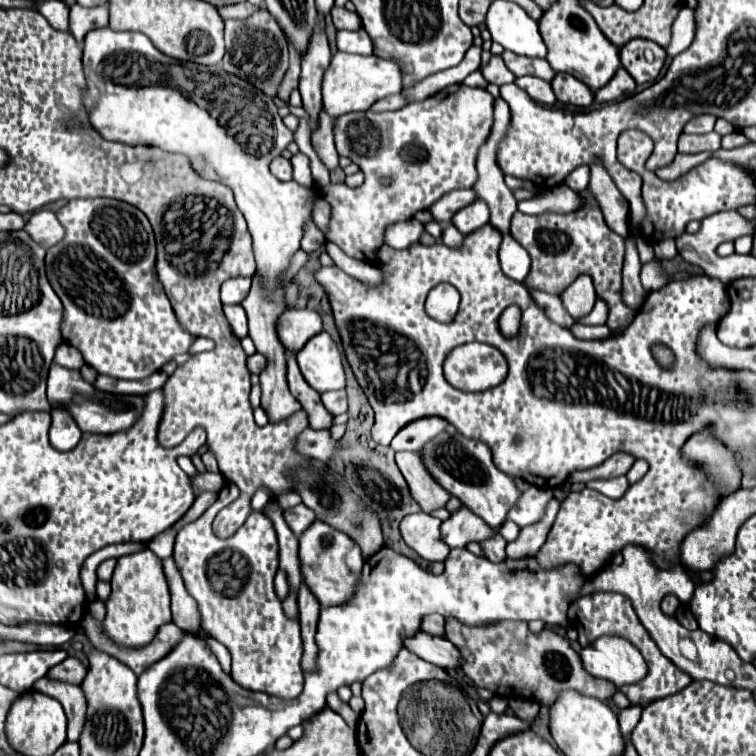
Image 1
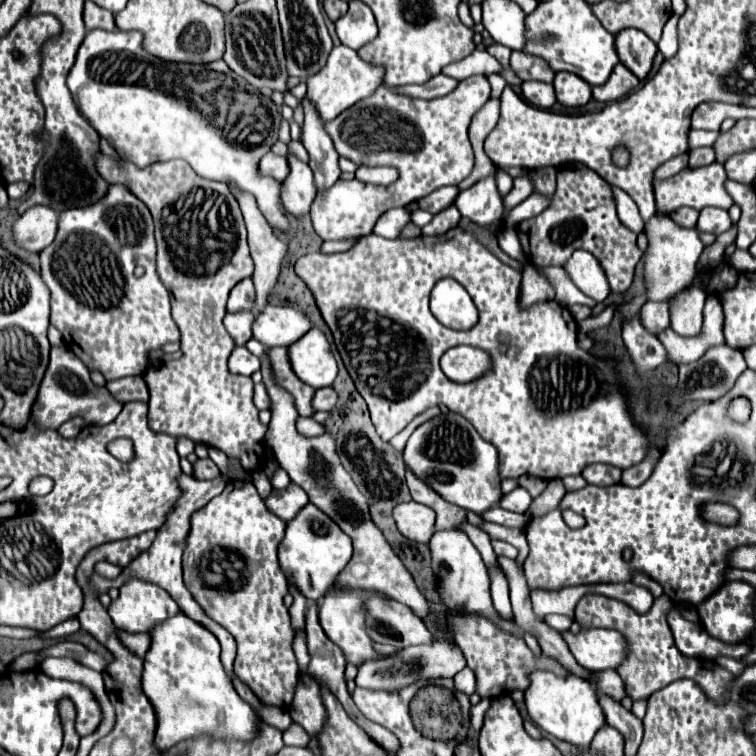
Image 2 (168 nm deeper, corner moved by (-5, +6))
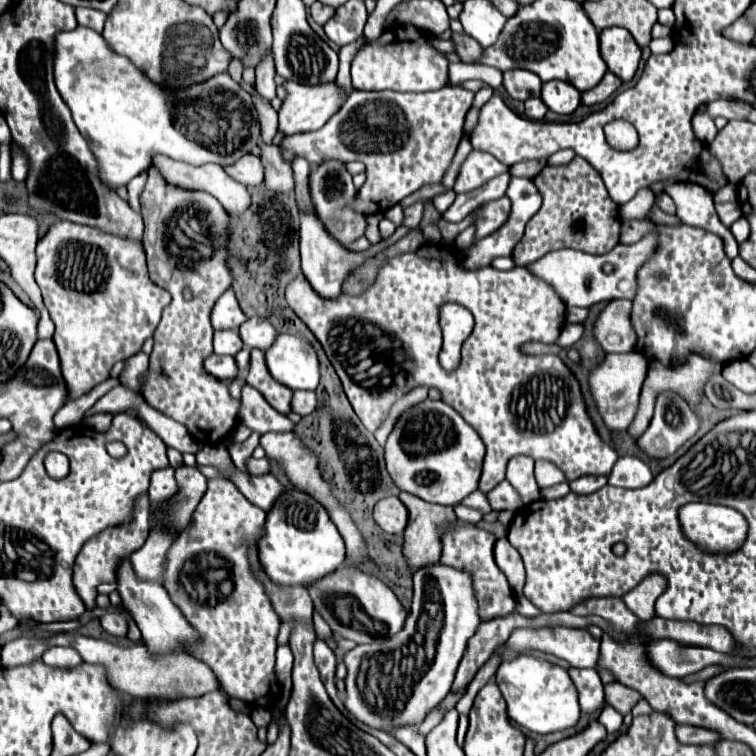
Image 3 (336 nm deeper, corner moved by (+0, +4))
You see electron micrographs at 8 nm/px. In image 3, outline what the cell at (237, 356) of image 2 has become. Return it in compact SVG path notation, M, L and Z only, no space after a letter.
M211 354L205 362L203 368L213 374L215 378L235 378L237 376L237 368L235 368L235 360L231 356L217 356Z

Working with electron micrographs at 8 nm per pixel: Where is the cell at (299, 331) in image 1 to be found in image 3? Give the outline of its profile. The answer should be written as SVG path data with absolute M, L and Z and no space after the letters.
M253 316L241 324L239 336L245 346L267 350L273 344L273 340L277 338L277 330L265 318Z

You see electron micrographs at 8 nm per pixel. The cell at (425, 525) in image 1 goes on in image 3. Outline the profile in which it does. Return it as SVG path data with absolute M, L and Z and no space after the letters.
M389 496L375 504L373 518L383 532L403 534L403 530L407 526L407 508L403 506L403 502L397 496Z

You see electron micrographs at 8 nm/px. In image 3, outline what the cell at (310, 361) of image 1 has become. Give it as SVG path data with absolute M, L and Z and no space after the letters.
M279 334L265 350L265 364L273 378L291 390L315 390L319 384L317 354L303 338Z

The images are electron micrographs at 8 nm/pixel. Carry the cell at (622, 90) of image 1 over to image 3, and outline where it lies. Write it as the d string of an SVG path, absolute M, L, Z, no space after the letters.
M607 72L607 74L603 76L603 80L601 80L595 88L585 90L585 92L581 94L581 102L583 102L585 106L601 104L601 102L605 102L605 100L607 100L619 86L621 86L621 80L619 80L615 74Z

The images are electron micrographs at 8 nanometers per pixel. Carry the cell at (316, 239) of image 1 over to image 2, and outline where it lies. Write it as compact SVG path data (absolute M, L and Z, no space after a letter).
M288 156L290 162L290 174L282 182L282 202L284 208L292 216L308 216L310 214L310 204L316 196L316 186L314 186L314 176L308 164L300 162L294 156Z

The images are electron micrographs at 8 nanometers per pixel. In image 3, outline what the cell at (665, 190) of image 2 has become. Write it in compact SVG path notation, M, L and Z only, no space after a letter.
M727 184L723 190L719 190L715 194L715 202L735 202L737 200L737 186L735 184Z

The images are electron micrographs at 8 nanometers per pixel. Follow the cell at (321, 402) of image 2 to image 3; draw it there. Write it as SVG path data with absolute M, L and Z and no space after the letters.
M297 390L293 392L293 400L291 400L291 412L299 414L299 416L307 416L315 410L317 406L317 398L315 398L315 392L303 392L303 390Z

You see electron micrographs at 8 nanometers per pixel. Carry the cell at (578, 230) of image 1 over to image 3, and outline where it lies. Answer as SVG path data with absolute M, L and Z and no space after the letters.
M575 156L563 166L545 166L535 178L543 194L543 206L525 226L523 238L513 248L515 266L529 266L551 250L575 248L587 254L605 254L619 242L619 206L609 198L599 172L593 166Z

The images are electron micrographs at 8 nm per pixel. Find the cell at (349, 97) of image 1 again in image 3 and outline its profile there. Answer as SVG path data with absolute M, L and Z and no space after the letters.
M285 82L283 88L287 96L279 110L277 126L283 136L319 130L347 98L347 94L341 92L335 82L319 86Z

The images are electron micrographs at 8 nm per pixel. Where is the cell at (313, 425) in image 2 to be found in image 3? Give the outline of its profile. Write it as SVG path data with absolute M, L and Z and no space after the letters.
M247 384L241 388L239 424L245 424L257 434L289 432L293 428L293 422L285 414L279 414L275 408L271 408L267 400Z

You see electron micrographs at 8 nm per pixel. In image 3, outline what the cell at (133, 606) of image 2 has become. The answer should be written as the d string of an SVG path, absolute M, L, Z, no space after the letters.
M103 614L99 620L103 630L111 636L127 636L127 620L121 614Z

